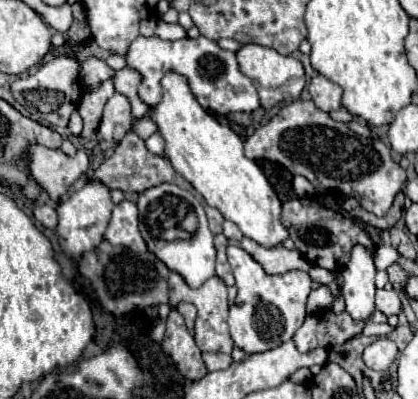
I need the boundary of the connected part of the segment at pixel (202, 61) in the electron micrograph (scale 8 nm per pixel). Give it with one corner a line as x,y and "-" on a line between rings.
138,36
126,54
128,66
136,68
142,74
142,82
138,86
138,96
144,104
156,106
162,98
160,80
166,72
176,72
188,80
188,86
200,106
214,114
228,114
228,112
254,112
260,106
258,92
250,78
246,78
236,62
236,54
222,50
214,40
198,36
196,40
182,38
176,42
160,40
158,36
144,38

